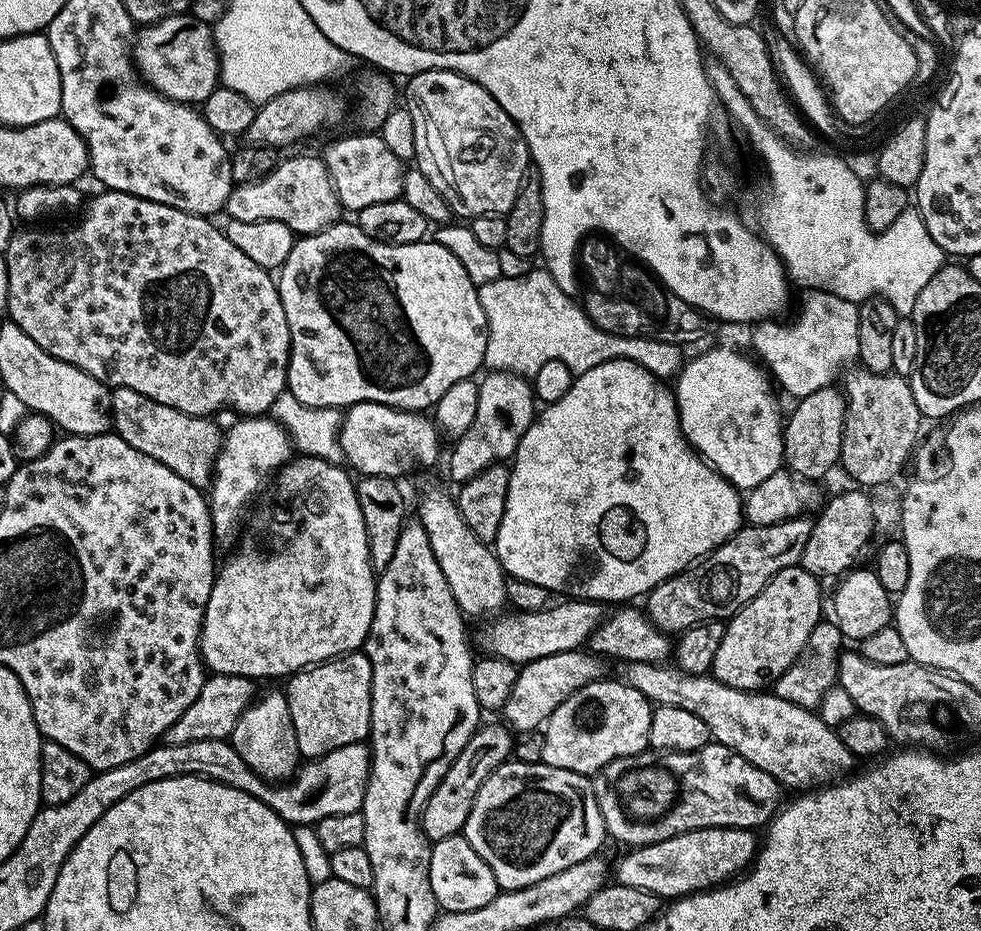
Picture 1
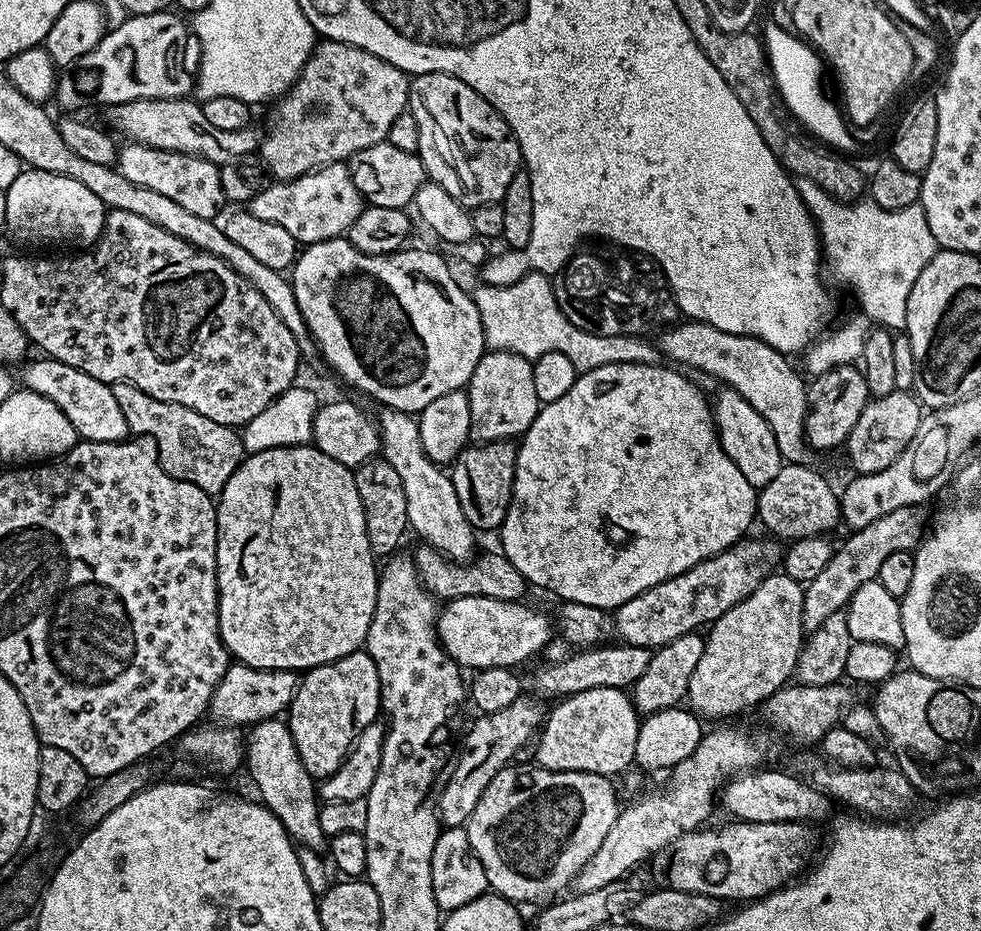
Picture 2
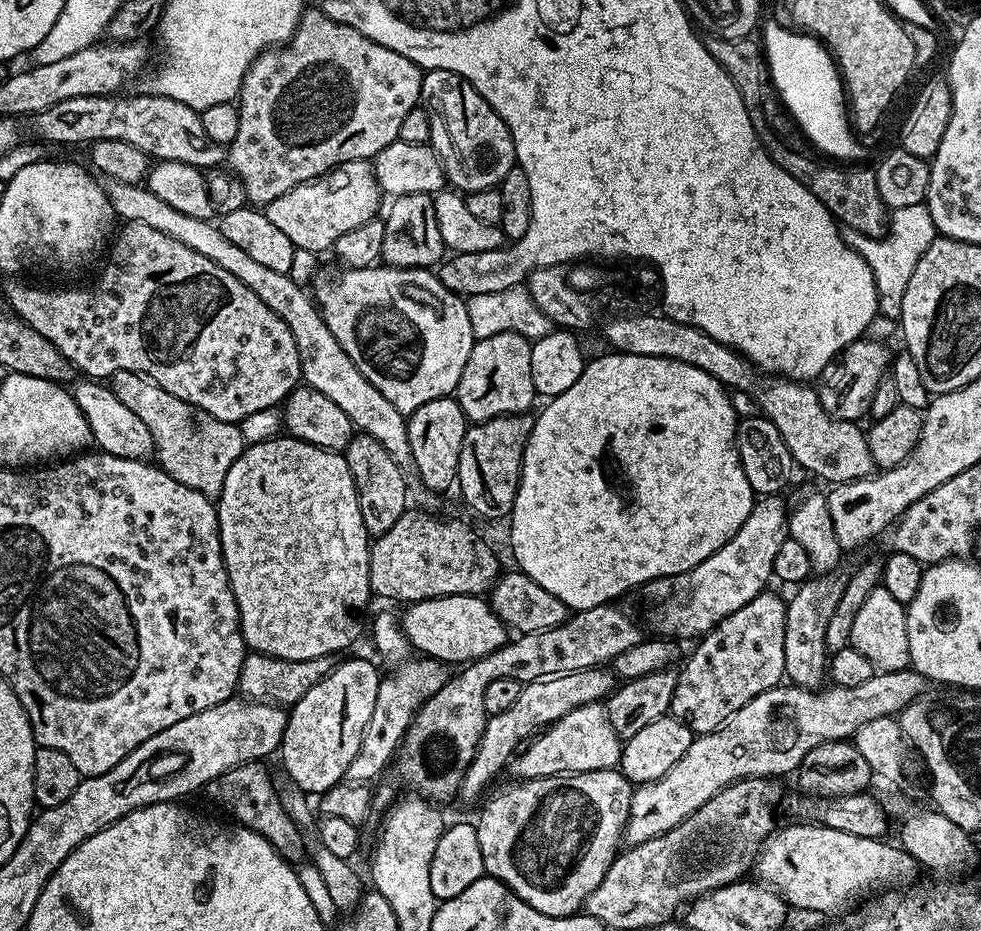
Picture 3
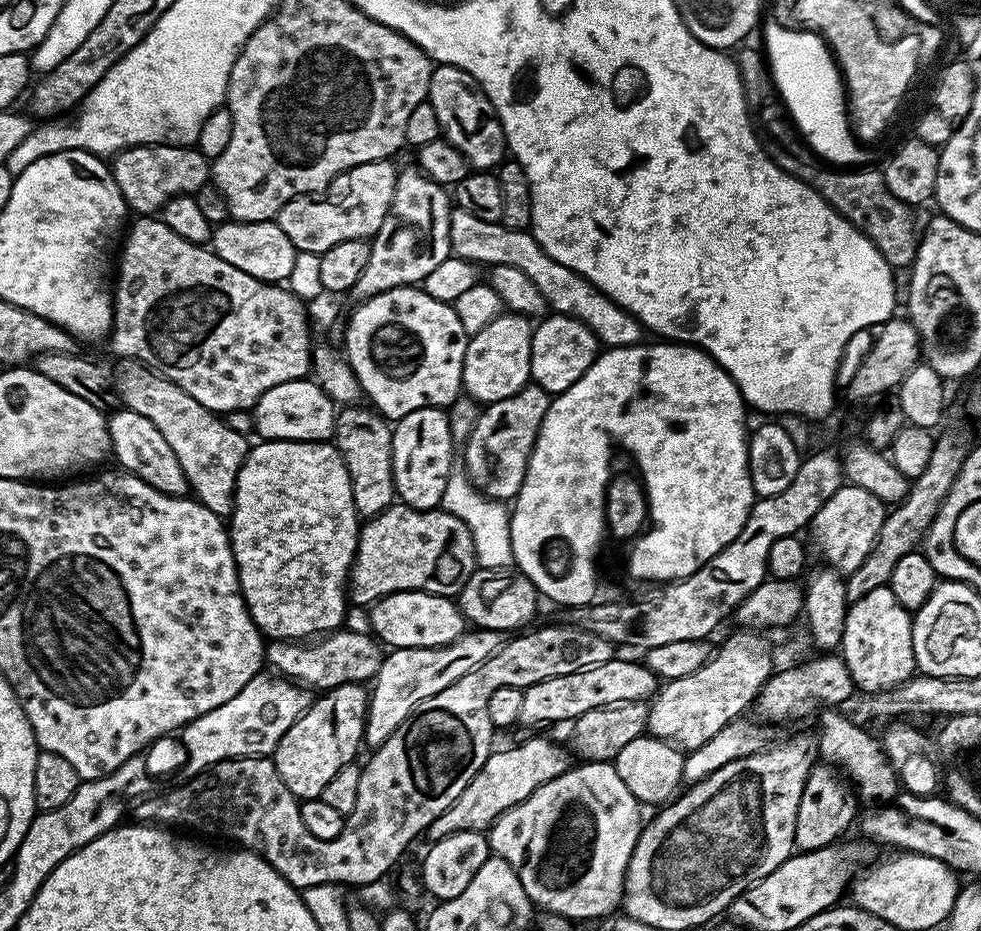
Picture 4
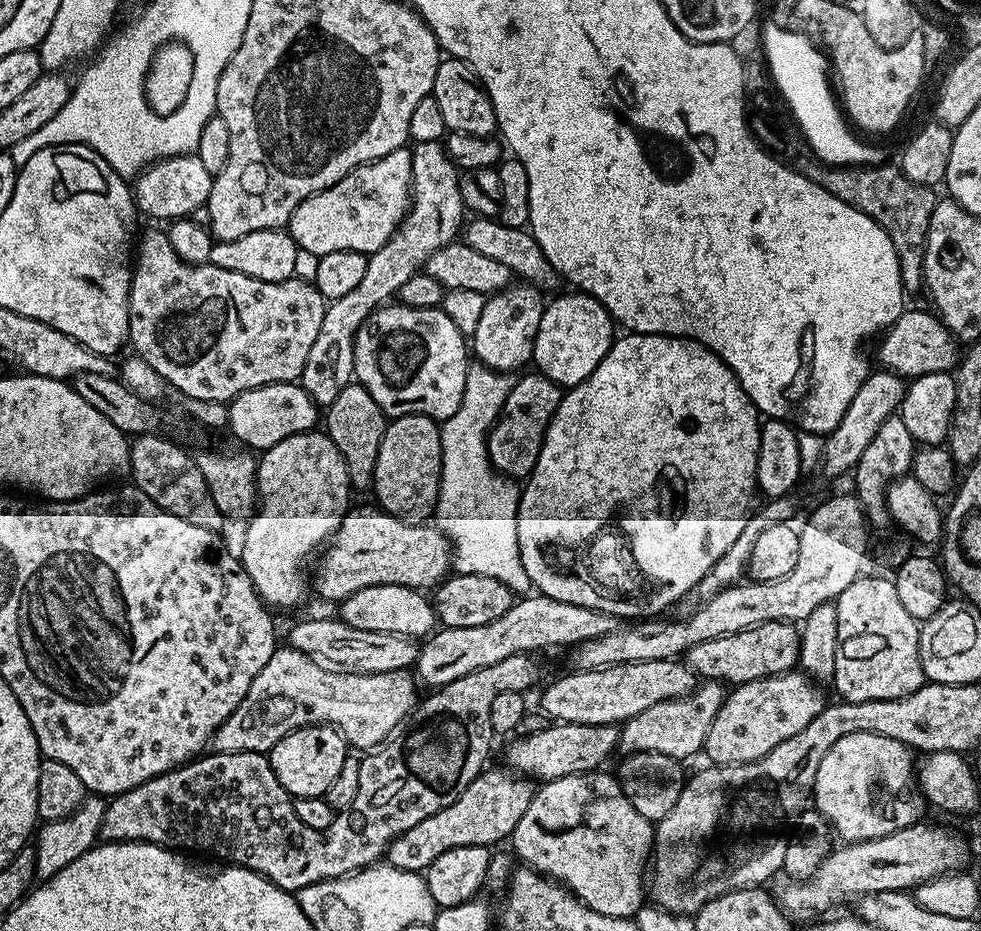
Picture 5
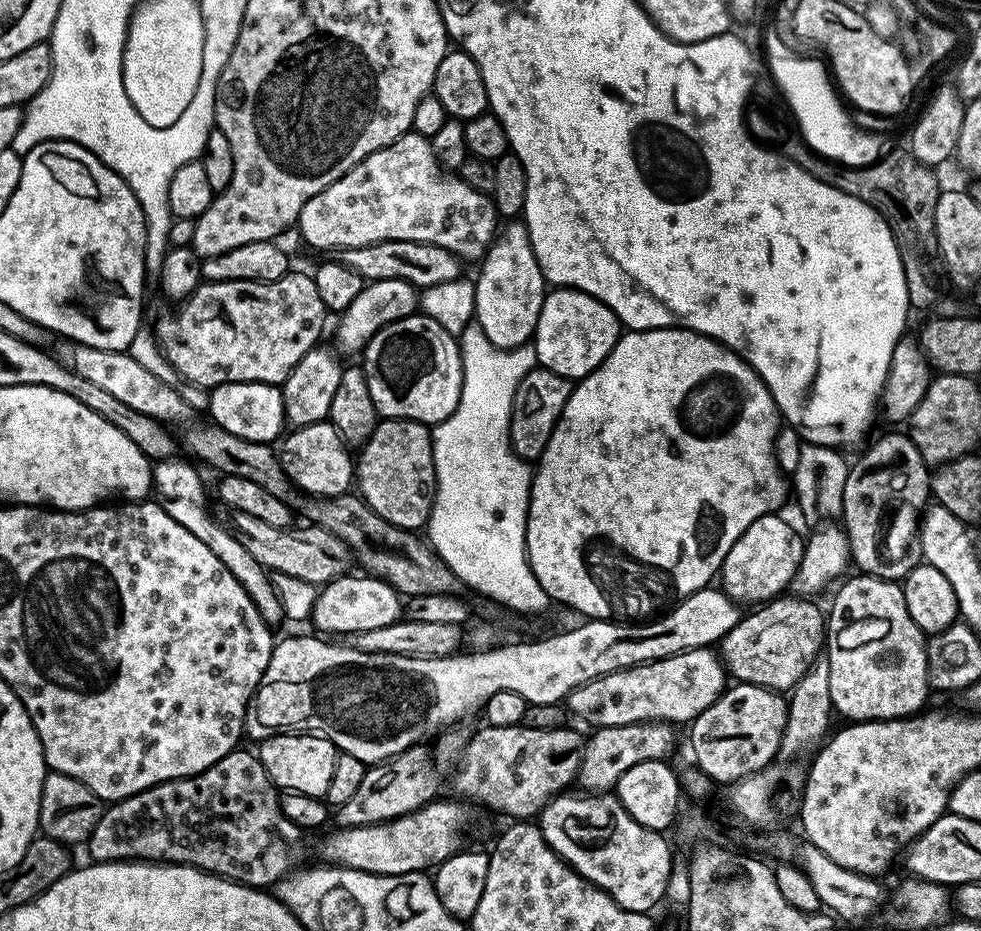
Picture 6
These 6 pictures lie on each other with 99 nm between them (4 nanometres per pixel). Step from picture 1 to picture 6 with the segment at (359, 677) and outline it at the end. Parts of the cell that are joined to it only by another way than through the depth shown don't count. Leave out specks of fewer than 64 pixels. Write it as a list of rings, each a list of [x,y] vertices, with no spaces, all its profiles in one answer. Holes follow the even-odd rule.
[[[288,730],[283,734],[263,737],[258,744],[258,755],[266,774],[277,789],[324,798],[328,794],[330,777],[334,774],[334,762],[338,755],[338,748],[331,742],[324,734],[297,734]]]

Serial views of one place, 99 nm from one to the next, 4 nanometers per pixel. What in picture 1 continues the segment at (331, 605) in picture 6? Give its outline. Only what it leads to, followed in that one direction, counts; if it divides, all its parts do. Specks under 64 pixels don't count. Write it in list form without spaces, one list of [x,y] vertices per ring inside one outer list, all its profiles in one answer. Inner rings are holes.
[[[569,599],[568,604],[549,606],[543,612],[521,612],[512,610],[509,616],[500,614],[495,617],[493,624],[484,628],[484,637],[480,644],[485,653],[506,658],[511,664],[523,666],[537,660],[546,658],[550,654],[571,652],[589,643],[592,632],[605,619],[601,605],[594,600]]]

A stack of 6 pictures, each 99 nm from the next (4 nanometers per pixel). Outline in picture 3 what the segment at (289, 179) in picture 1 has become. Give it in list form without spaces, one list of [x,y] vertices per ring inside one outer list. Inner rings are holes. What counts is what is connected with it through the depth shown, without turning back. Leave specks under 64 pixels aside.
[[[351,160],[339,164],[319,180],[307,180],[305,184],[286,190],[282,198],[266,205],[266,215],[286,238],[298,250],[320,252],[323,248],[331,249],[346,230],[362,226],[377,219],[382,201],[382,193],[376,181],[375,167],[367,160]]]

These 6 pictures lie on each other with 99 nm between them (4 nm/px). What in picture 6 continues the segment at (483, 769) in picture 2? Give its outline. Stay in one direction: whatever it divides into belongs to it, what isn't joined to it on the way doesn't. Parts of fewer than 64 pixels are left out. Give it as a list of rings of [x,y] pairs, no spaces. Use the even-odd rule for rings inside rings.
[[[691,648],[661,660],[649,660],[646,664],[635,664],[621,672],[611,672],[602,678],[594,678],[575,688],[567,698],[566,707],[580,720],[592,724],[593,729],[610,726],[626,726],[641,722],[671,722],[673,725],[687,725],[695,720],[702,710],[706,710],[721,696],[726,687],[724,661],[712,648]]]

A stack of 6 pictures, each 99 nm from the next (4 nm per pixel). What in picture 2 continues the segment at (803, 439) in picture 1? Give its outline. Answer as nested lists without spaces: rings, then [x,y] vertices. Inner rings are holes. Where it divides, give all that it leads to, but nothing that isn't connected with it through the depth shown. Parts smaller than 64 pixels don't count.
[[[855,363],[839,364],[817,375],[807,385],[807,390],[808,413],[804,416],[804,435],[809,449],[836,448],[839,444],[841,447],[847,441],[850,430],[854,430],[854,422],[862,418],[862,410],[870,399],[863,371]]]

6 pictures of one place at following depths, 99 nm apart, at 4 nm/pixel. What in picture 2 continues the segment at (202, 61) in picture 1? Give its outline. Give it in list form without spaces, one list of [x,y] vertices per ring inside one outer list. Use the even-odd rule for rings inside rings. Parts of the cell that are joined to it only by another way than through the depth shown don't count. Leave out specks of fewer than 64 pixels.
[[[172,10],[163,12],[155,12],[154,14],[146,14],[145,16],[129,15],[128,20],[124,20],[116,29],[105,31],[104,36],[91,48],[86,54],[82,54],[75,61],[74,66],[69,72],[62,71],[55,77],[54,103],[60,108],[65,108],[65,113],[76,114],[79,108],[84,108],[93,100],[96,104],[104,104],[103,106],[111,106],[113,104],[121,104],[122,102],[134,102],[135,100],[179,100],[187,97],[193,91],[196,74],[200,70],[200,44],[196,41],[195,35],[190,34],[190,24],[183,15],[177,14]]]

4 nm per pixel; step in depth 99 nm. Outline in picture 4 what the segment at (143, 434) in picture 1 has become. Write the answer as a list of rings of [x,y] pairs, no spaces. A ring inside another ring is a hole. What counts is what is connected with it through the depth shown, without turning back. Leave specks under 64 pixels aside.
[[[120,358],[110,368],[110,384],[119,403],[125,408],[150,418],[154,426],[166,438],[170,450],[178,457],[178,466],[186,474],[191,495],[206,505],[214,515],[228,518],[232,515],[232,503],[236,501],[236,479],[250,447],[245,433],[232,430],[224,418],[211,412],[202,402],[194,402],[186,390],[170,382],[159,372],[153,372],[147,364],[131,358]]]

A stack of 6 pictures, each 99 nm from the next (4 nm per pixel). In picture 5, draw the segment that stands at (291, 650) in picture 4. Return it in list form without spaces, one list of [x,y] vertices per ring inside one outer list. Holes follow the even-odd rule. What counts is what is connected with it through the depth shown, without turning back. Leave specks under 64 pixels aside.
[[[301,618],[288,632],[287,647],[306,654],[322,665],[342,672],[358,674],[382,674],[403,672],[415,665],[418,644],[413,637],[398,634],[378,634],[374,630],[354,630],[339,618],[331,620],[309,620]]]

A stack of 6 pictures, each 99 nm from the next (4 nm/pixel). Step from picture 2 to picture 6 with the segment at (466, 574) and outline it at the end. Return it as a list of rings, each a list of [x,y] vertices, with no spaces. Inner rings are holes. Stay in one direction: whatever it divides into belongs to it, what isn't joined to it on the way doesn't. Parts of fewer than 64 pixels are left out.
[[[235,510],[227,514],[229,515],[228,520],[226,519],[228,531],[239,538],[242,546],[246,546],[246,551],[253,558],[258,558],[263,568],[272,572],[281,572],[290,578],[298,578],[302,582],[323,586],[345,575],[351,569],[348,567],[354,564],[353,551],[324,528],[303,526],[304,528],[297,527],[295,530],[289,530],[270,526],[262,522],[262,518],[254,518],[254,514]]]

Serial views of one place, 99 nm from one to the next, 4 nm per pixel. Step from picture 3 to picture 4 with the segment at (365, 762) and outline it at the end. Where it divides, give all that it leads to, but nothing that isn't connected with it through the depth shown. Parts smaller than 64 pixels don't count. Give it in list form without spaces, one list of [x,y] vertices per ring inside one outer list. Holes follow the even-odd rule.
[[[468,630],[454,642],[441,648],[393,648],[380,661],[380,669],[374,678],[368,697],[368,714],[364,721],[365,745],[375,750],[406,722],[406,718],[426,698],[434,698],[446,686],[458,682],[462,674],[470,674],[482,662],[486,662],[500,648],[501,633],[496,631]]]

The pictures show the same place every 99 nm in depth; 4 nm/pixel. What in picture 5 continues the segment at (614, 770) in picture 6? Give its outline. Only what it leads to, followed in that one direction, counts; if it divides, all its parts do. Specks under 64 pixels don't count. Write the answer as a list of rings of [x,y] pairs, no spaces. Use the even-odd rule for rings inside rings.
[[[704,682],[677,700],[663,700],[650,706],[650,710],[642,710],[642,714],[624,721],[619,729],[619,751],[624,754],[653,752],[681,762],[687,761],[687,756],[703,749],[706,734],[710,732],[710,722],[714,722],[714,714],[718,714],[725,695],[723,683]]]

